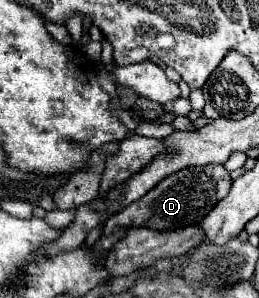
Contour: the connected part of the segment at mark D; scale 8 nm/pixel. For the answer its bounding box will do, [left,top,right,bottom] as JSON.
[102,164,230,236]

